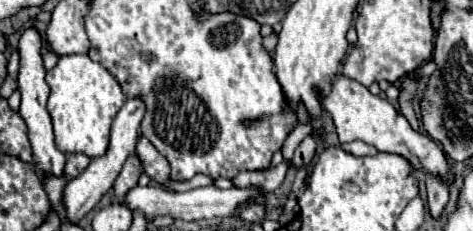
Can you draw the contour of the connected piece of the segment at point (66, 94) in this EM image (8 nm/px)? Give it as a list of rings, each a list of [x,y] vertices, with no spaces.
[[[87,55],[59,57],[57,65],[47,71],[45,81],[51,89],[47,109],[55,127],[55,143],[63,153],[83,153],[87,157],[99,157],[107,151],[109,129],[113,117],[125,103],[125,95],[119,83],[99,63]]]

